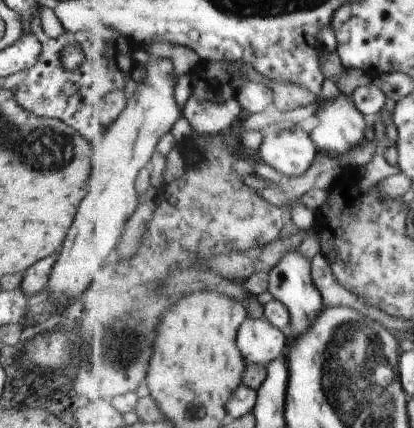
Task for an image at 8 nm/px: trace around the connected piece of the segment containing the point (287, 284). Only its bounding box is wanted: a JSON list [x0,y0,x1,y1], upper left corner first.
[268,250,325,345]

